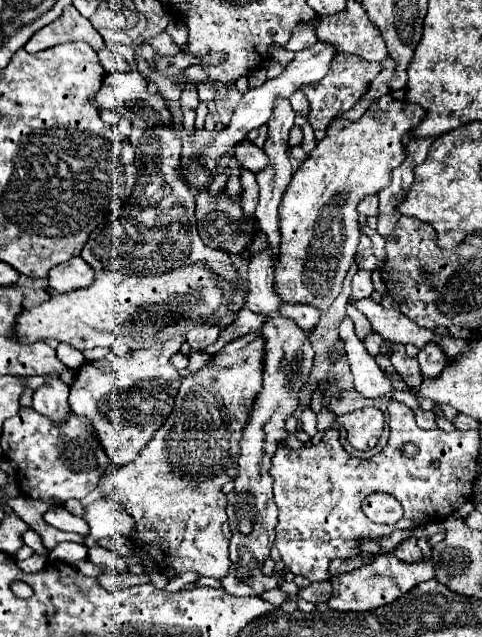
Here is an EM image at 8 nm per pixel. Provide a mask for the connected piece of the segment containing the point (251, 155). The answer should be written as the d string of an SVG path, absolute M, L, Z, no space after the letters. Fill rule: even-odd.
M248 140L240 142L240 146L236 146L234 156L242 164L242 168L246 168L246 170L250 170L254 174L266 170L266 166L268 166L268 156L264 154L264 150L258 148L256 144L248 142Z

